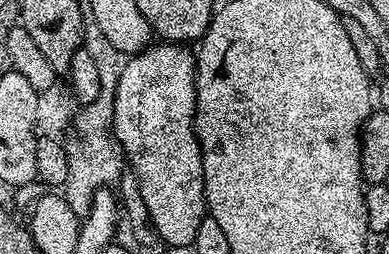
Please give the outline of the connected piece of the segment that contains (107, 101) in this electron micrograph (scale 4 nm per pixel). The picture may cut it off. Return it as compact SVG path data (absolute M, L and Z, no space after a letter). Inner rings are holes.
M93 39L93 42L90 40L87 49L96 64L101 90L97 95L97 101L80 106L69 123L69 127L75 132L65 139L69 157L69 177L61 188L61 194L67 200L69 209L73 209L73 213L77 213L80 217L89 213L94 194L98 190L118 184L125 170L125 156L119 148L118 141L115 140L115 133L105 129L105 125L109 125L112 121L113 101L116 100L117 81L120 79L123 61L119 51L103 40Z

